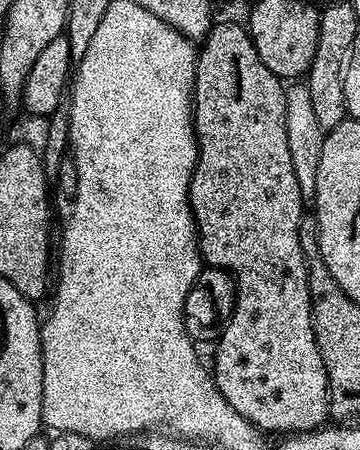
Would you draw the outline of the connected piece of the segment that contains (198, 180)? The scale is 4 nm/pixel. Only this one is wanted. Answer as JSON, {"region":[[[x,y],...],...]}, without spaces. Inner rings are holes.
{"region":[[[223,20],[212,27],[207,39],[202,41],[195,58],[195,98],[193,115],[195,117],[195,141],[199,147],[199,157],[193,170],[193,178],[189,186],[187,200],[191,204],[191,213],[195,219],[195,229],[199,231],[199,255],[204,265],[212,268],[224,268],[235,280],[235,309],[228,318],[227,325],[219,333],[215,348],[215,368],[213,379],[219,392],[233,406],[241,418],[245,418],[264,433],[283,432],[282,434],[298,434],[313,432],[328,423],[331,416],[331,395],[327,389],[327,371],[321,358],[321,350],[317,346],[317,338],[311,321],[311,299],[307,285],[307,258],[301,250],[299,241],[299,220],[303,217],[305,205],[301,198],[301,186],[297,186],[297,174],[293,174],[293,158],[289,158],[289,134],[285,134],[285,98],[287,88],[284,81],[261,62],[261,54],[257,54],[257,46],[253,46],[251,33],[242,23],[235,20]]]}

